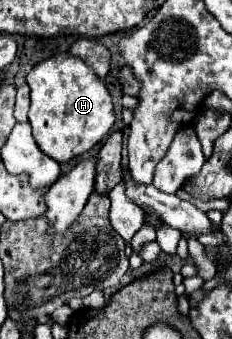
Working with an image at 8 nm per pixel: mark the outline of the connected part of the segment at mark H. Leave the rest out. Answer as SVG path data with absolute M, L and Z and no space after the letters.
M59 53L37 63L27 75L27 85L31 87L29 123L33 127L33 137L39 149L59 163L87 153L115 123L113 103L105 83L85 61L69 53Z

